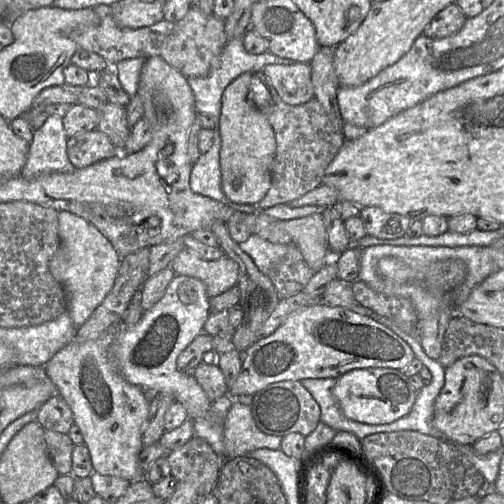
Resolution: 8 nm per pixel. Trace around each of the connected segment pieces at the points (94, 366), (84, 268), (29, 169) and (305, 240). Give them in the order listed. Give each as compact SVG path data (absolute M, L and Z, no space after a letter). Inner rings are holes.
M120 324L97 339L72 341L58 351L44 369L73 413L74 424L79 427L83 444L88 447L93 471L132 483L144 478L138 457L143 449L142 436L150 402L143 389L127 382L118 368L115 344L122 330Z
M68 211L58 212L60 246L49 262L53 277L62 284L68 299L68 314L75 326L82 326L111 291L122 257L100 230Z
M50 115L43 125L34 131L33 139L29 143L28 158L20 175L26 179L33 179L43 174L70 172L76 169L67 155L67 140L62 117Z
M321 214L283 221L283 229L291 237L292 243L299 248L308 266L315 272L332 261Z

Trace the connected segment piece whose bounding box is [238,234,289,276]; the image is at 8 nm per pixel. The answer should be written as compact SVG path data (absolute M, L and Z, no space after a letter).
M252 234L246 241L238 244L253 259L258 269L267 276L287 253L289 247L271 243L257 234Z

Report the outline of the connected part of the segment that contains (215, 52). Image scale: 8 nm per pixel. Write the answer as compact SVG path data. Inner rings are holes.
M192 6L186 15L174 24L160 56L185 77L204 77L209 73L212 61L221 54L228 41L225 20L213 14L204 14L197 6Z

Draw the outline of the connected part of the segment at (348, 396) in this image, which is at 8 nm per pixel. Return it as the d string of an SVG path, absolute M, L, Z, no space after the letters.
M364 368L351 370L337 378L333 396L346 418L369 425L381 425L406 416L415 403L417 392L402 370Z

